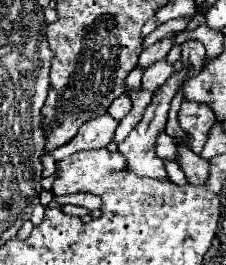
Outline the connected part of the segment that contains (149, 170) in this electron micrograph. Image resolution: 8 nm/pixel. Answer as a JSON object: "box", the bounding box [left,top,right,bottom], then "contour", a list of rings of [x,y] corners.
{"box":[118,69,186,179],"contour":[[[182,69],[180,73],[176,73],[176,75],[172,75],[160,89],[156,89],[156,93],[154,93],[154,97],[152,97],[152,103],[146,107],[146,111],[144,111],[144,119],[134,127],[134,131],[118,145],[118,151],[126,157],[126,161],[128,161],[128,169],[130,171],[134,171],[136,175],[140,175],[140,177],[150,177],[150,179],[164,179],[164,177],[168,177],[166,175],[166,169],[164,169],[164,161],[154,153],[154,141],[156,141],[156,135],[160,133],[160,131],[164,131],[164,127],[166,127],[166,119],[168,119],[168,109],[170,109],[170,101],[172,101],[172,97],[174,97],[174,93],[178,91],[178,87],[180,87],[180,83],[182,83],[182,79],[186,77],[186,69]]]}

